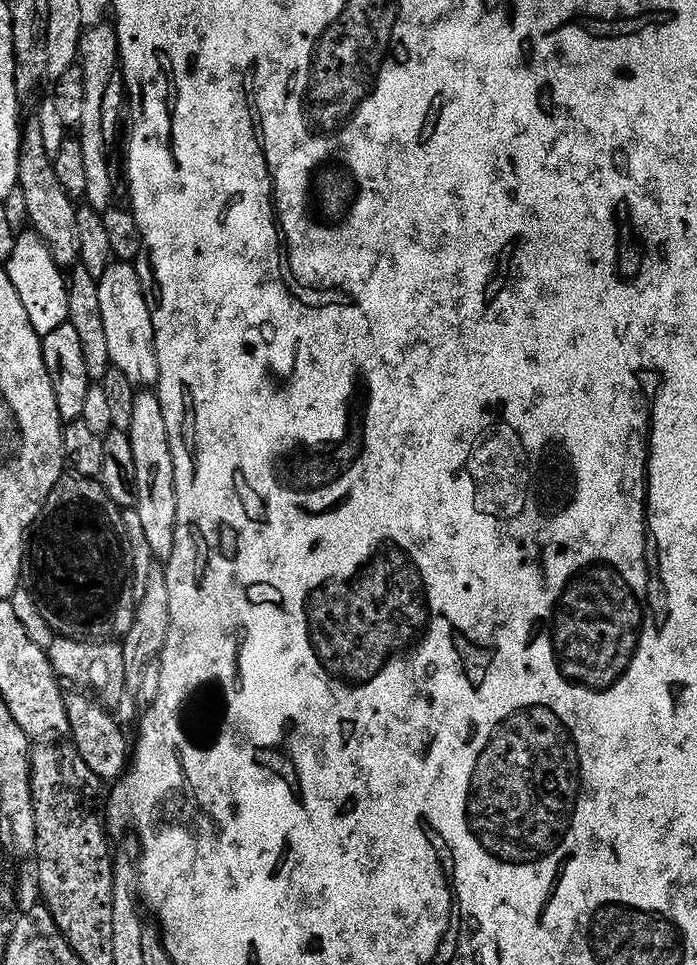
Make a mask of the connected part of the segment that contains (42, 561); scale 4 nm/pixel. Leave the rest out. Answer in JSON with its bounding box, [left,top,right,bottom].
[26,474,138,640]

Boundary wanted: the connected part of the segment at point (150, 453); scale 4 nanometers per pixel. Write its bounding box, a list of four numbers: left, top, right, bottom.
[128,391,178,562]

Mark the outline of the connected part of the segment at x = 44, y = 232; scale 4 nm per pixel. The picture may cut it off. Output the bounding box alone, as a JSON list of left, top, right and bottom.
[19,119,80,270]

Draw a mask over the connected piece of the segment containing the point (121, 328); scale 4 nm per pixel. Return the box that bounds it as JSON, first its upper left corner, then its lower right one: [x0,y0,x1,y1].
[98,263,160,385]

